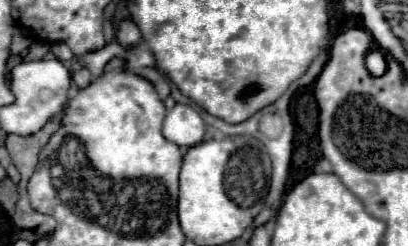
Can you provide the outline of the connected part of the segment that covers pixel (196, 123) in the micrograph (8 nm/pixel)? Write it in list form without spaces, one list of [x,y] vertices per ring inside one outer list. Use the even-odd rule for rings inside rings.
[[[175,105],[163,121],[163,137],[179,147],[193,147],[203,141],[205,123],[199,113],[187,105]]]

